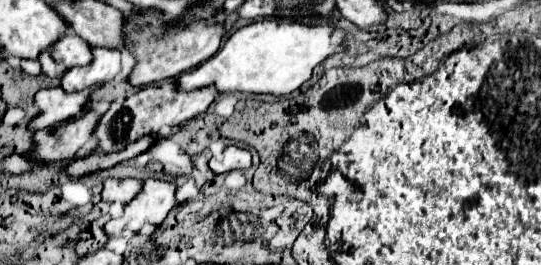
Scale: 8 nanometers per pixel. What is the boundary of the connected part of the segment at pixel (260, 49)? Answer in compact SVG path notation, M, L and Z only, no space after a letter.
M281 20L251 22L231 34L215 56L199 64L195 70L183 72L175 80L175 90L191 92L195 88L215 86L217 92L287 96L311 78L311 72L319 62L343 48L331 44L331 32L333 22L323 22L319 26L303 26L299 22Z

